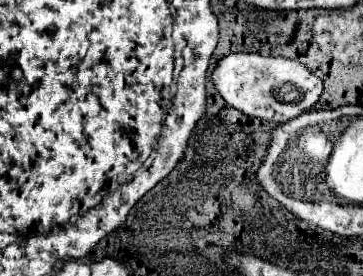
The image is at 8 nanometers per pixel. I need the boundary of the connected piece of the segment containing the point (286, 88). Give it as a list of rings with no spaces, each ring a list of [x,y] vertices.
[[[233,53],[223,57],[213,75],[217,93],[247,117],[257,117],[273,123],[285,123],[303,111],[309,111],[319,101],[323,83],[317,75],[305,69],[299,61],[285,57],[263,57],[259,53]]]

